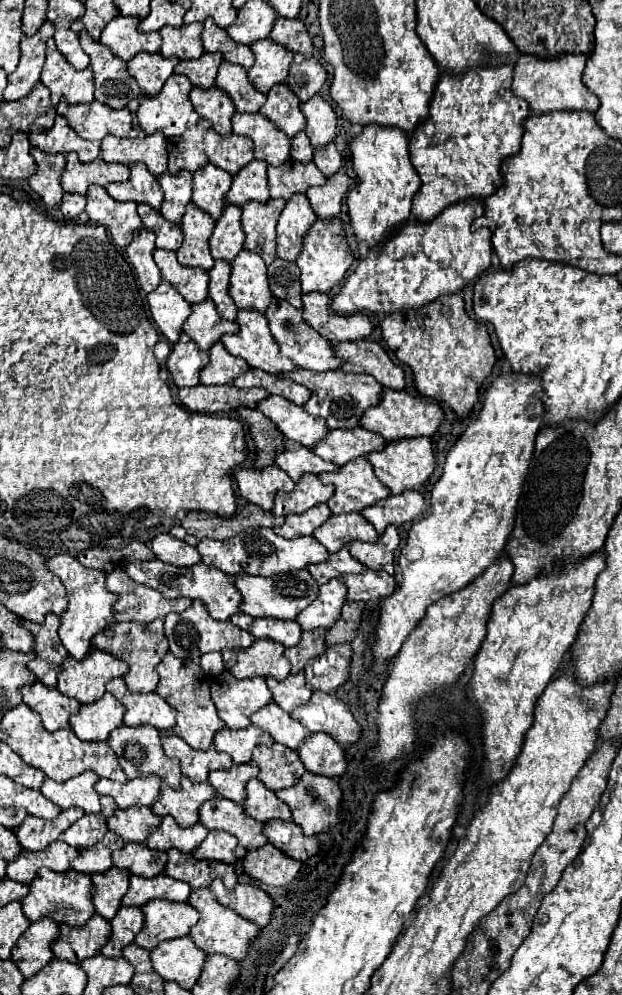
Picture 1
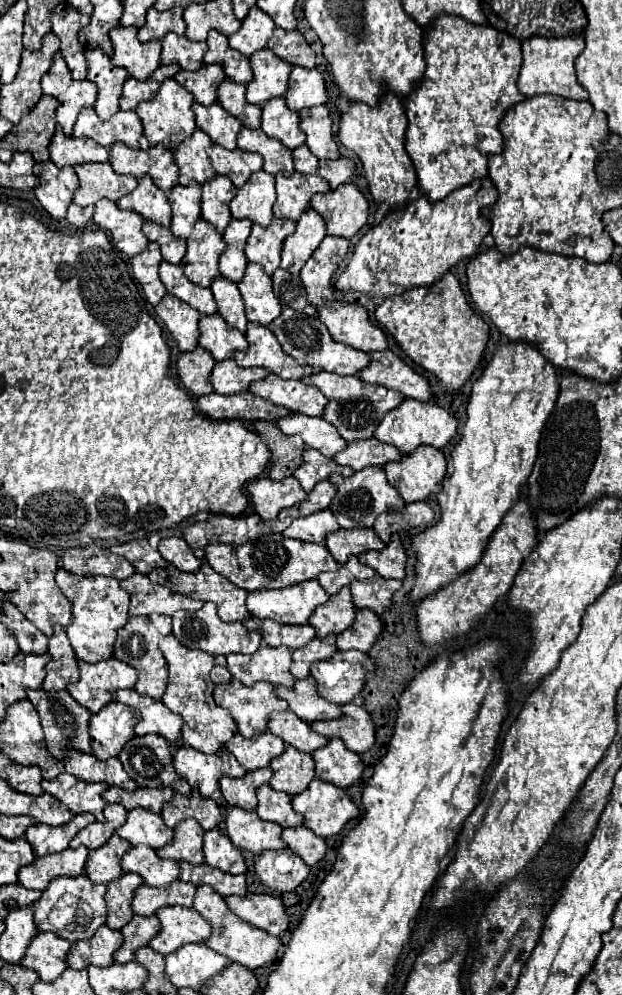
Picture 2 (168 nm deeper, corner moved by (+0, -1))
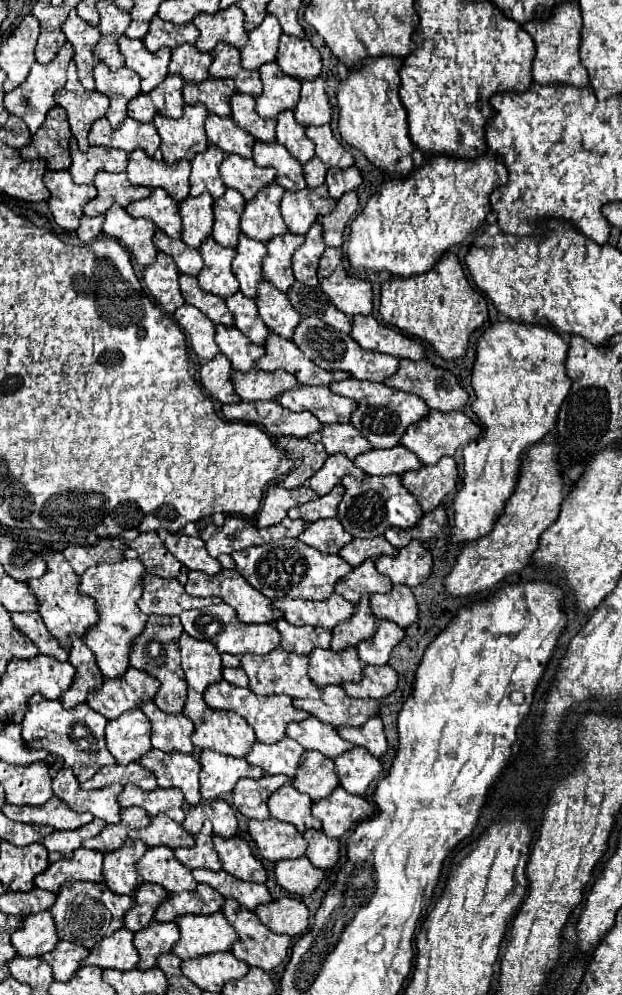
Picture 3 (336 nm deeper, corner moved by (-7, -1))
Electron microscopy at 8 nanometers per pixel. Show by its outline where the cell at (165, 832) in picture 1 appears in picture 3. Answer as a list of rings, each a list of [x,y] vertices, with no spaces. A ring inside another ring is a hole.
[[[207,821],[203,829],[195,835],[195,845],[191,849],[175,849],[175,857],[189,869],[221,869],[221,861],[213,847],[213,831]]]

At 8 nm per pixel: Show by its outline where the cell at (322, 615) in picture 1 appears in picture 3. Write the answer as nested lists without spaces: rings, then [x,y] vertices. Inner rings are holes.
[[[361,597],[361,601],[355,605],[353,619],[341,621],[337,629],[333,629],[333,641],[331,649],[341,651],[347,645],[357,645],[363,639],[369,639],[377,629],[377,619],[369,609],[369,597]]]

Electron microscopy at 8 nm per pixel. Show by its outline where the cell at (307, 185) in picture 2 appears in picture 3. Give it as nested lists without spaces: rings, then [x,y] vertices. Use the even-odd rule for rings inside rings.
[[[319,185],[317,189],[305,187],[303,191],[297,191],[297,193],[285,191],[281,201],[281,215],[289,231],[307,233],[319,215],[329,213],[329,211],[321,211],[321,207],[327,205],[327,201],[331,201],[327,185]]]

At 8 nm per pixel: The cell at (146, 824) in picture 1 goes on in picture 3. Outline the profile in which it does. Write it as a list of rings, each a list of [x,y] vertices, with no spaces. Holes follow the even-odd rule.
[[[159,813],[157,817],[151,817],[151,823],[145,829],[129,831],[129,837],[141,839],[147,847],[167,845],[171,849],[179,849],[179,847],[193,847],[195,845],[193,835],[183,831],[183,827],[175,821],[171,821],[165,813]]]

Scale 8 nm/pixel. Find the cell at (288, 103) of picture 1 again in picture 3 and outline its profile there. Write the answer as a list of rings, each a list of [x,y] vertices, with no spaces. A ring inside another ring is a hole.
[[[285,111],[277,115],[277,141],[281,145],[287,147],[287,151],[299,161],[299,163],[307,163],[315,151],[313,151],[313,141],[307,139],[305,135],[305,127],[301,127],[301,123],[295,121],[293,111]]]

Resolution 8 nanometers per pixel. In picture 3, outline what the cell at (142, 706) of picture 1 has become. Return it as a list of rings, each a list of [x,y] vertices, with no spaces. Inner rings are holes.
[[[145,701],[139,709],[151,721],[151,743],[161,751],[179,751],[179,753],[193,753],[195,747],[191,743],[193,735],[193,721],[183,713],[163,713],[157,709],[153,701]]]

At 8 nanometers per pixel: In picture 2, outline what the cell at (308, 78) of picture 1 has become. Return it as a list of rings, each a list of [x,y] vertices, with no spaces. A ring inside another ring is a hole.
[[[294,67],[290,73],[290,87],[286,93],[286,105],[294,111],[318,107],[328,101],[328,91],[318,69]]]

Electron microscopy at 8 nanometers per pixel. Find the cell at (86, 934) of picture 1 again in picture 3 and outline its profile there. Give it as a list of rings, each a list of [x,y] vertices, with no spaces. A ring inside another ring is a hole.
[[[121,927],[117,933],[93,945],[85,961],[81,961],[81,965],[97,965],[101,969],[111,967],[111,969],[127,971],[127,969],[133,969],[137,961],[139,961],[139,955],[133,945],[133,933]]]

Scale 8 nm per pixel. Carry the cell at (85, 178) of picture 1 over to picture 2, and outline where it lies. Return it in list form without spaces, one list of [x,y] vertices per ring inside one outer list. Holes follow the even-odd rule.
[[[108,163],[76,165],[74,171],[80,179],[80,187],[78,193],[74,195],[74,203],[78,203],[80,207],[96,205],[104,197],[110,201],[118,201],[120,197],[132,193],[138,187],[136,177],[122,177],[114,173],[114,169]]]

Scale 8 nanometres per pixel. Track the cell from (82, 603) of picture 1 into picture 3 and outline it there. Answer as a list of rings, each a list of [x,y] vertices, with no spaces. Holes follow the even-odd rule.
[[[121,561],[113,565],[97,565],[87,569],[79,577],[79,593],[89,595],[97,603],[99,621],[83,635],[85,645],[93,651],[97,659],[97,667],[105,677],[121,677],[129,667],[129,647],[133,639],[141,633],[147,623],[147,615],[143,615],[137,607],[137,599],[141,597],[141,561]]]

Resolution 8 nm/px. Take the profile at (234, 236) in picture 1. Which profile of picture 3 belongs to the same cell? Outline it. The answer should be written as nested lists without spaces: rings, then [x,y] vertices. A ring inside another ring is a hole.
[[[241,233],[235,251],[237,251],[237,255],[233,259],[233,273],[237,275],[237,279],[241,283],[239,289],[247,297],[255,297],[257,283],[263,279],[261,259],[267,255],[267,247],[265,247],[265,243],[253,241]]]

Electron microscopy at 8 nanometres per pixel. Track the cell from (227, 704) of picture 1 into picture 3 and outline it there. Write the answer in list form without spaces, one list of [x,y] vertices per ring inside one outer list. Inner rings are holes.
[[[227,681],[211,685],[205,691],[205,701],[207,701],[207,705],[211,705],[215,709],[229,709],[229,711],[235,711],[241,717],[245,717],[247,723],[253,727],[257,741],[261,741],[261,743],[277,743],[277,741],[281,741],[285,737],[287,723],[303,721],[305,717],[309,717],[309,713],[305,713],[301,709],[295,709],[291,705],[291,697],[285,697],[285,695],[257,697],[249,687],[237,687],[237,685],[231,685]]]

